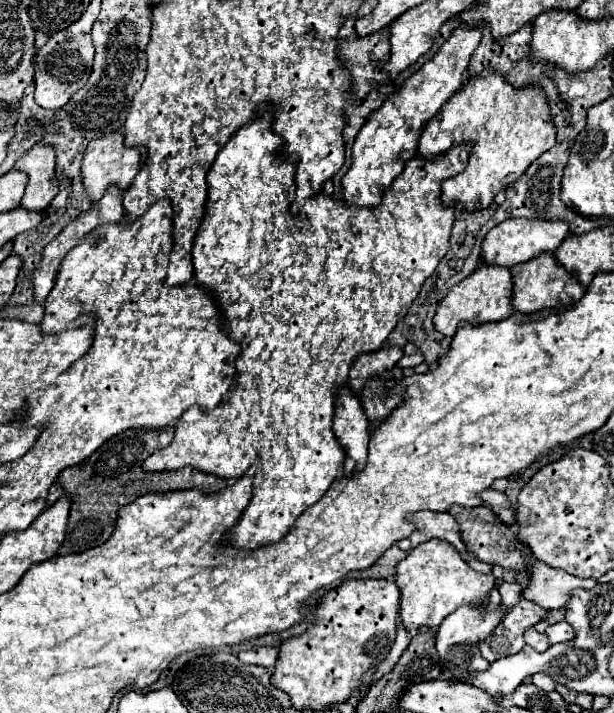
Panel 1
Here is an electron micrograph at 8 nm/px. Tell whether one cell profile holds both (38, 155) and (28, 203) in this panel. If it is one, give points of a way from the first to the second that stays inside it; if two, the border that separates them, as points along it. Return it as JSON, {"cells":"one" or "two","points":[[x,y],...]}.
{"cells":"one","points":[[34,179]]}

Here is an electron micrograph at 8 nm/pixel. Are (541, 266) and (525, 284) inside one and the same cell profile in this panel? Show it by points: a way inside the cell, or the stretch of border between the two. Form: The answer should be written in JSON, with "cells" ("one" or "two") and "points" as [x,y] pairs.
{"cells":"one","points":[[538,280],[529,289]]}

